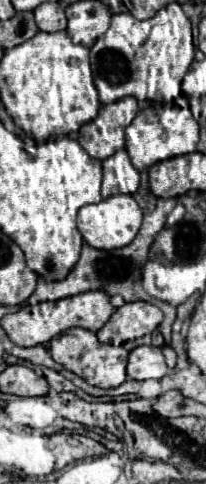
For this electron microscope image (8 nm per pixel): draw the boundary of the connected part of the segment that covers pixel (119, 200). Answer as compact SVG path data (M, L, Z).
M115 194L101 200L99 204L83 206L77 214L77 228L89 246L101 250L113 250L127 246L137 236L141 228L141 220L143 220L143 210L135 202L135 198L131 194Z

